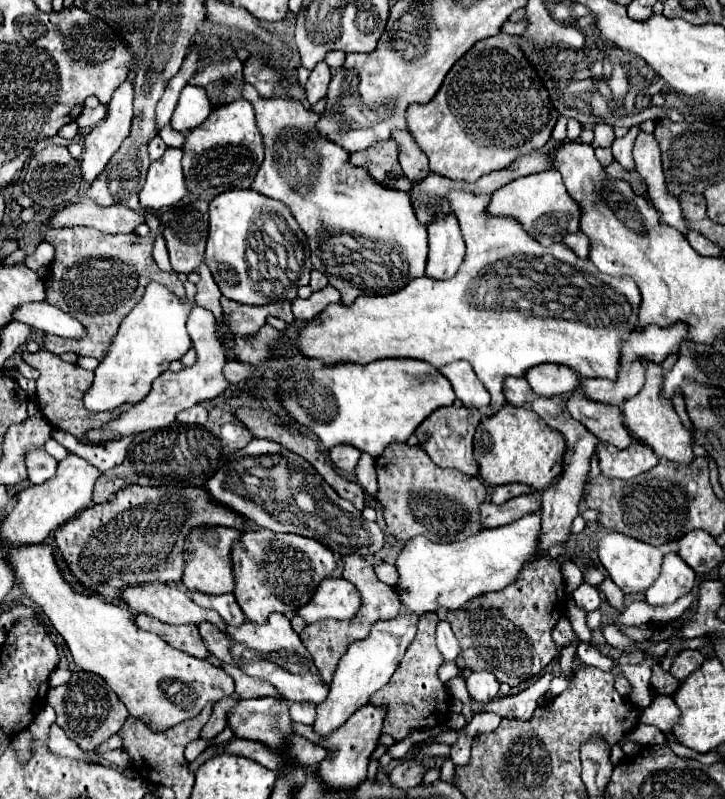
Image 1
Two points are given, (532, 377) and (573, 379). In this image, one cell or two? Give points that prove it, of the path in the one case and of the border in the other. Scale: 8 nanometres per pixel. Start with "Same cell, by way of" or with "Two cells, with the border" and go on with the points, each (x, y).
Same cell, by way of (548, 383)

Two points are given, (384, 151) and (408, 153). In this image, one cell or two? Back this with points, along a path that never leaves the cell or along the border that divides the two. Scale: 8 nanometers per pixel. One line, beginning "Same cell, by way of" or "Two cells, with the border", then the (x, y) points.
Two cells, with the border (391, 139), (399, 145), (399, 162), (405, 176), (414, 183)

